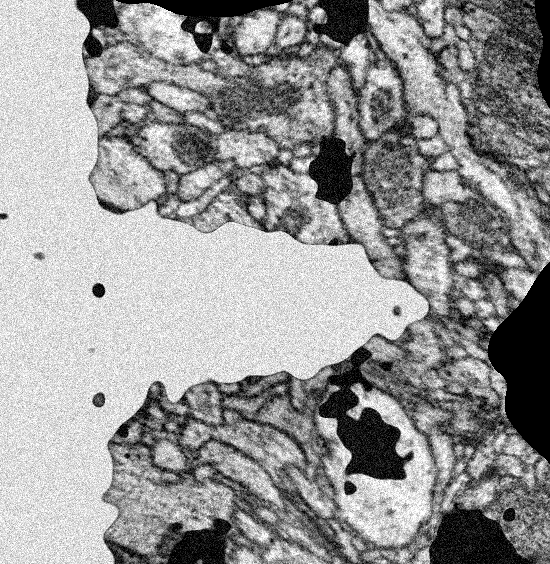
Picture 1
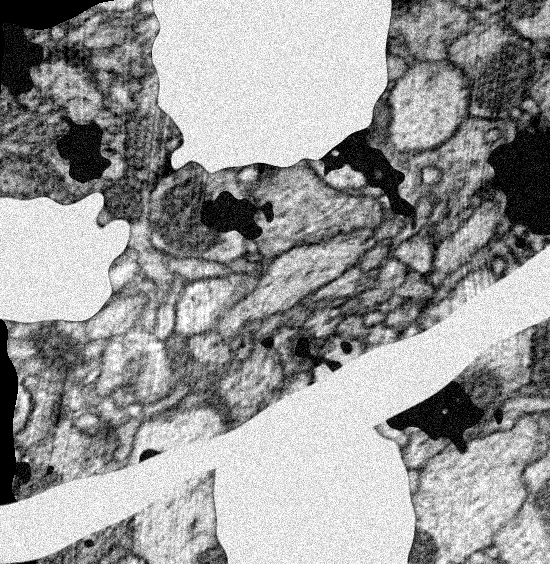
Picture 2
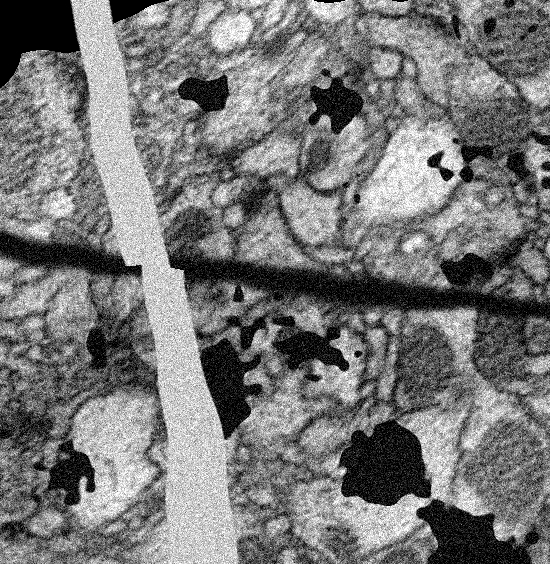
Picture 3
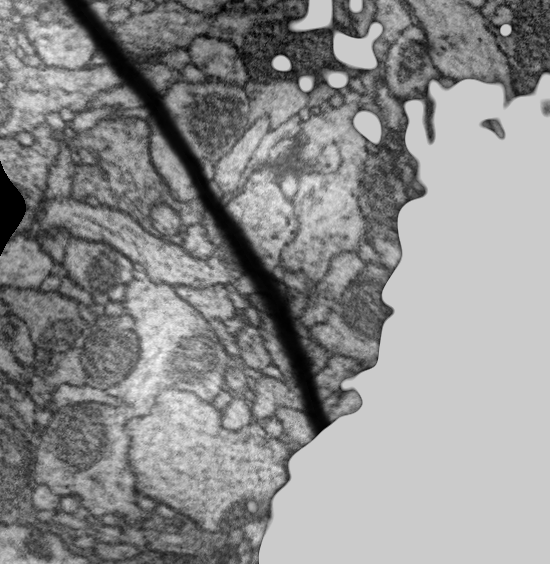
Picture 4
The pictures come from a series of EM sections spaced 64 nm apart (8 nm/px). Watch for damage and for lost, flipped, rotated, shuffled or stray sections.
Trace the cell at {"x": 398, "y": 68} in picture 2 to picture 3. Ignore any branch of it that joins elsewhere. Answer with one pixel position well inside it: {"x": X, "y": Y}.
{"x": 408, "y": 93}

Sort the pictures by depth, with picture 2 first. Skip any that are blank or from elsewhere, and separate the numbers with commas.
2, 3, 1, 4

